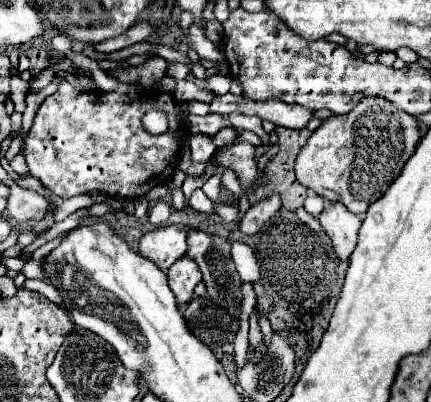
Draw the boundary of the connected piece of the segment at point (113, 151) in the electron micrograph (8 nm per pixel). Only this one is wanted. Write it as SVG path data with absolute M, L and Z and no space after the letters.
M63 80L59 84L59 90L41 102L33 128L25 136L23 156L31 176L41 180L43 186L53 190L61 198L87 194L93 190L127 200L145 196L155 184L167 182L173 176L175 158L179 154L179 142L175 138L175 130L183 126L183 122L177 120L175 108L163 108L163 112L169 118L169 132L161 136L149 134L143 128L141 118L151 108L153 106L145 102L145 90L141 90L135 84L119 84L115 92L103 92L103 90L81 92L71 82Z

